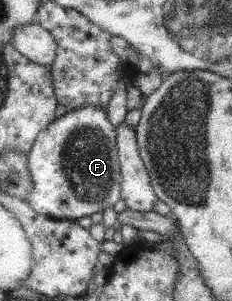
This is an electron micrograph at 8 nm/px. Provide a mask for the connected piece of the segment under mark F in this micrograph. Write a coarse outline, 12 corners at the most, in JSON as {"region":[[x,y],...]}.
{"region":[[68,110],[26,154],[34,212],[77,220],[113,208],[116,128]]}

